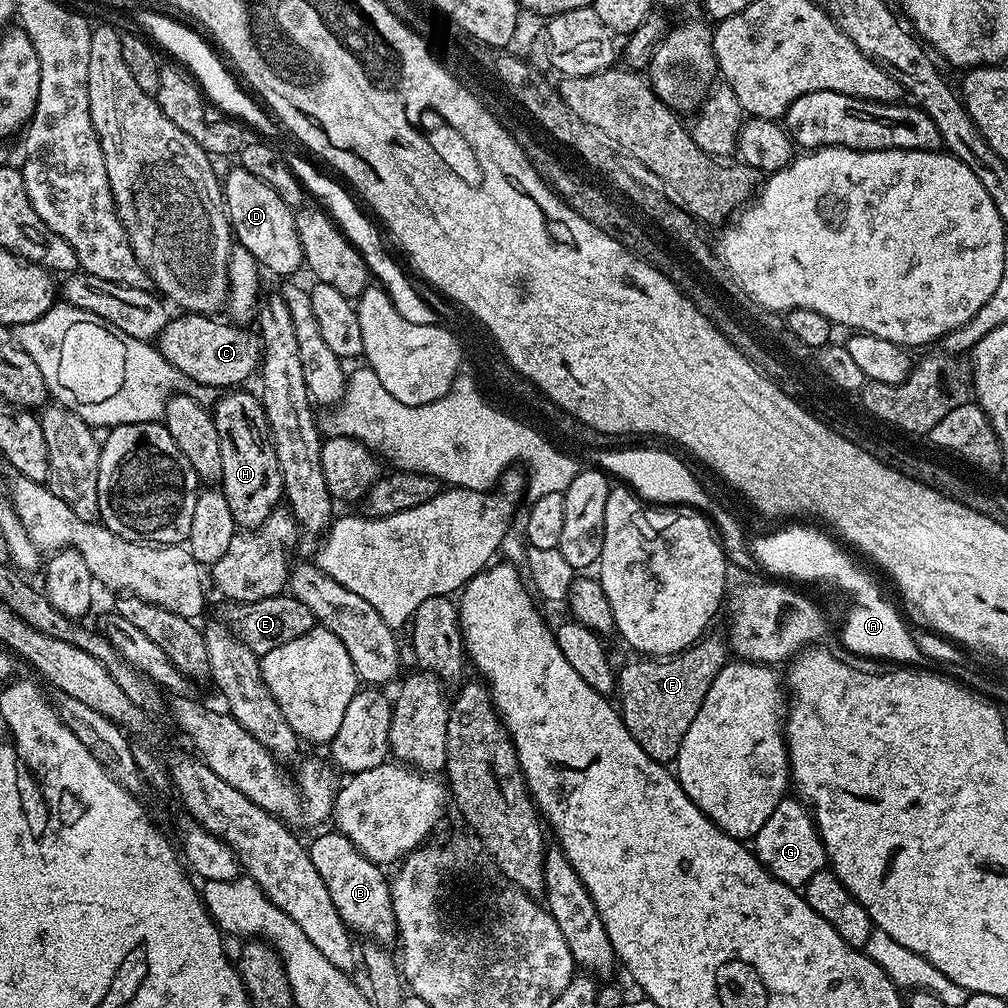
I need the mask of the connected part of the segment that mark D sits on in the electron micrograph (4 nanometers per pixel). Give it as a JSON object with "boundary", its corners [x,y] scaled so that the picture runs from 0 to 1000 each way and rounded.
{"boundary":[[[234,165],[226,172],[221,172],[222,207],[226,209],[226,219],[230,221],[233,241],[248,248],[255,262],[263,271],[271,270],[274,274],[289,275],[302,262],[300,240],[296,240],[294,210],[260,177],[248,173],[241,165]]]}

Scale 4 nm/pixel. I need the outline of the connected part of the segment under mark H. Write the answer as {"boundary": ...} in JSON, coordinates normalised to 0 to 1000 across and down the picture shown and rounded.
{"boundary":[[[226,387],[213,398],[212,416],[216,427],[216,442],[220,449],[220,470],[216,483],[222,489],[224,502],[232,510],[232,518],[242,526],[260,522],[279,499],[282,490],[280,466],[272,446],[270,428],[257,392],[242,387]]]}

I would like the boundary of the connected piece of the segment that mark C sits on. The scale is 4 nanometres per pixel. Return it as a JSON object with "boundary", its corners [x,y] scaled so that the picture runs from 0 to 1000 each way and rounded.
{"boundary":[[[175,312],[167,322],[159,328],[157,344],[159,350],[185,375],[203,381],[211,387],[224,387],[241,381],[242,377],[253,372],[260,355],[257,334],[229,320],[214,318],[206,312]]]}

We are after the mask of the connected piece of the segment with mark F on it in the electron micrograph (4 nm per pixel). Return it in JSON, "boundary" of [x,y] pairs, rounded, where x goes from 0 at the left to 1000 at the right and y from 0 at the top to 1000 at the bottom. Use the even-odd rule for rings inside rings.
{"boundary":[[[699,630],[690,636],[686,643],[671,651],[662,653],[627,653],[623,660],[614,664],[611,673],[613,705],[619,713],[621,724],[653,757],[662,759],[670,755],[673,744],[677,740],[677,732],[681,732],[681,724],[685,724],[688,712],[692,712],[692,704],[696,704],[696,695],[708,681],[708,673],[716,666],[724,655],[724,644],[717,630]]]}

